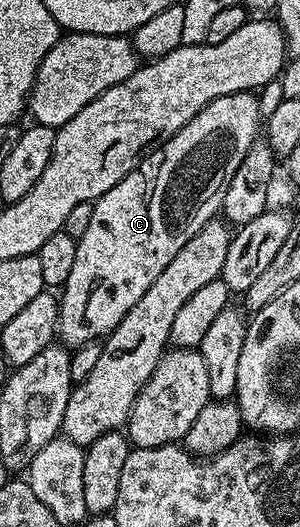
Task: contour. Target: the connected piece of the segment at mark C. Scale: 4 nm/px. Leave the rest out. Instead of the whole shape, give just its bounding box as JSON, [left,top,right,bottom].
[59,92,263,348]

